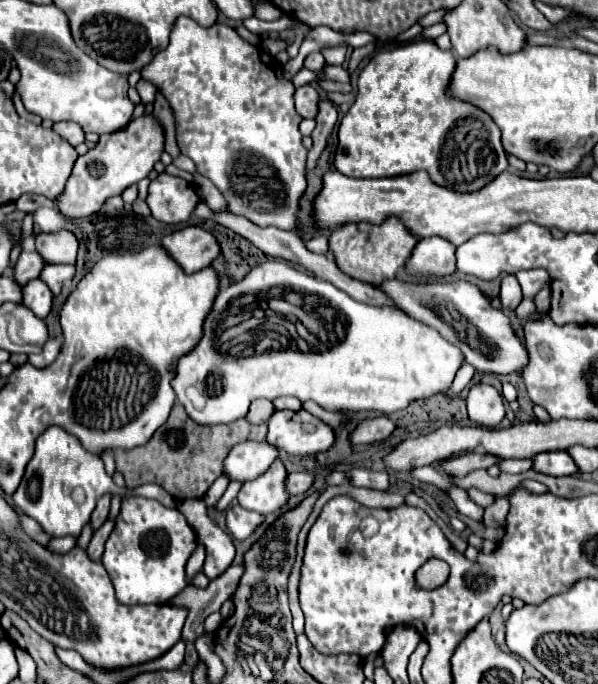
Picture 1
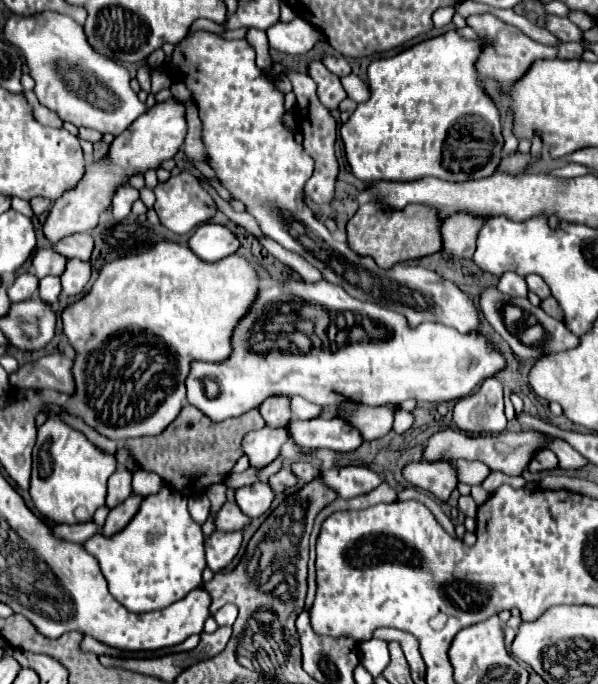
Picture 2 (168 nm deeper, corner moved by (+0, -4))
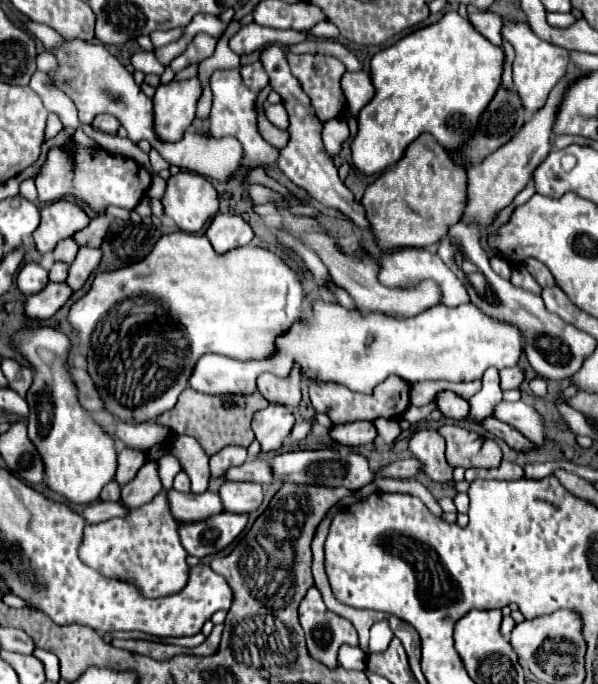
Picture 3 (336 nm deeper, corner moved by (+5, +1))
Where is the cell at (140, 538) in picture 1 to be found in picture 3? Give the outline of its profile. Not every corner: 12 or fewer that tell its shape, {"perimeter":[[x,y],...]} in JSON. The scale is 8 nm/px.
{"perimeter":[[163,489],[127,519],[87,525],[79,557],[165,597],[187,551]]}

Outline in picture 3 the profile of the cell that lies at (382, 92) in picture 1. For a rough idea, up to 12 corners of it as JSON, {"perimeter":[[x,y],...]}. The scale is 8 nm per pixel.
{"perimeter":[[457,11],[371,59],[353,165],[463,147],[503,49]]}

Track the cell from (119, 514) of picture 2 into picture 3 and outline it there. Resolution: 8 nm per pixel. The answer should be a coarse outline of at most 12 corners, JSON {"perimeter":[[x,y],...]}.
{"perimeter":[[147,461],[121,489],[121,501],[137,509],[163,485],[157,461]]}

